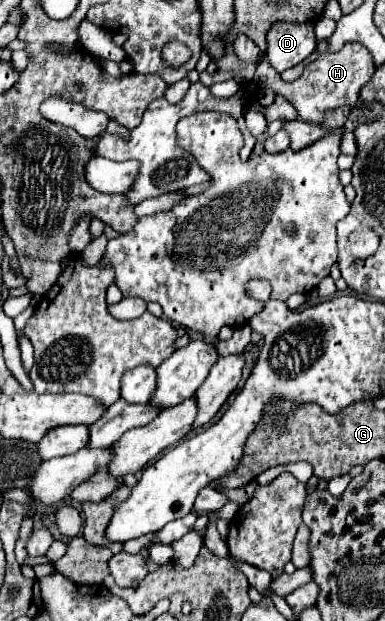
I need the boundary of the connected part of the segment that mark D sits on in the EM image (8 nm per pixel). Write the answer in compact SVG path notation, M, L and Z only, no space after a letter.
M275 22L267 32L267 62L277 72L283 72L309 58L317 48L313 26L313 22Z

